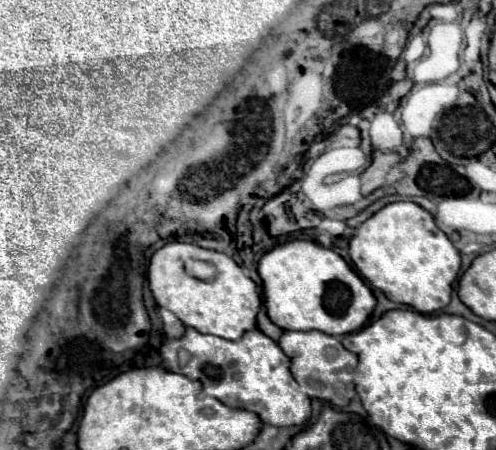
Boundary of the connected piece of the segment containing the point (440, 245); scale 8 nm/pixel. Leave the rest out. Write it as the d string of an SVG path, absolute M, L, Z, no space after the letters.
M413 202L387 204L365 220L349 242L349 258L359 274L391 302L407 304L421 314L437 312L449 304L451 286L461 268L457 248L437 228L433 216Z

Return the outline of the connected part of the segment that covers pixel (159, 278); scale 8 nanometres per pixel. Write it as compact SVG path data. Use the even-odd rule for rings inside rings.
M173 240L153 252L147 278L155 302L175 312L185 326L191 326L201 334L213 334L225 340L239 340L247 330L253 330L257 324L257 312L262 305L258 287L249 276L243 274L239 264L227 254ZM187 258L213 262L219 272L217 278L213 282L201 282L189 276L183 268Z

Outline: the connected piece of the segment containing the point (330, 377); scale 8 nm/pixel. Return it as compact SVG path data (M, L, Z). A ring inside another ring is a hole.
M317 330L283 332L283 336L279 338L279 346L285 352L285 356L291 360L291 374L305 394L325 400L337 408L347 406L349 400L355 396L351 370L355 368L357 358L353 352L345 350L335 336L329 336Z

